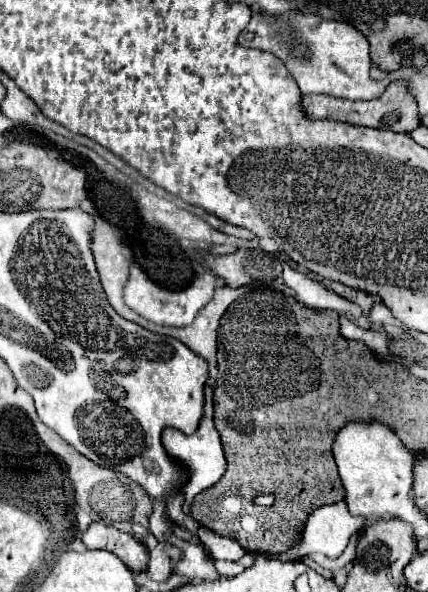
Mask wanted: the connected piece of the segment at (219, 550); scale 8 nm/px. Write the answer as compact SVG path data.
M200 527L198 529L198 537L200 537L200 543L206 547L206 553L210 559L228 559L228 561L238 561L246 551L234 543L232 539L228 537L222 537L222 535L216 535L214 531L206 529L206 527Z

